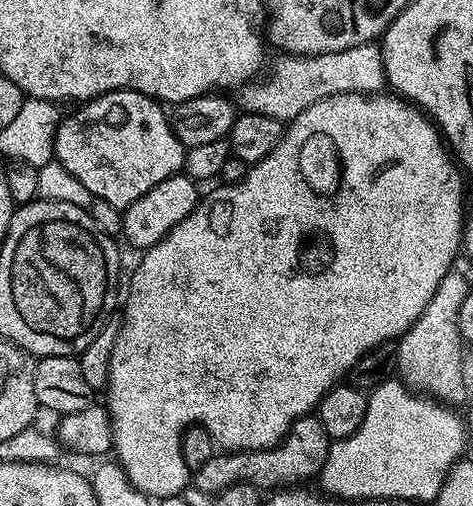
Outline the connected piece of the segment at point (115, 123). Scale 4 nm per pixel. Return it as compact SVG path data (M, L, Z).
M110 91L76 107L72 115L60 118L55 159L98 202L116 209L128 207L165 177L183 171L184 145L174 135L168 112L156 100L136 91Z

